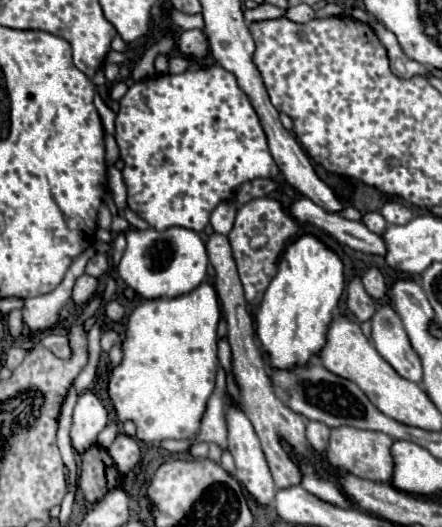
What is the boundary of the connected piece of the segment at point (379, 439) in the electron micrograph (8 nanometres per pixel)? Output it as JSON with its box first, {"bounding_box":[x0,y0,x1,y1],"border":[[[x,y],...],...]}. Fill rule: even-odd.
{"bounding_box":[326,426,394,482],"border":[[[352,426],[334,428],[330,434],[330,446],[326,450],[326,460],[334,470],[342,470],[354,474],[358,478],[374,480],[374,482],[390,482],[394,462],[390,462],[390,442],[392,438],[382,432],[358,430]]]}

